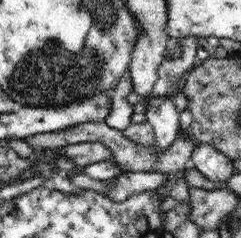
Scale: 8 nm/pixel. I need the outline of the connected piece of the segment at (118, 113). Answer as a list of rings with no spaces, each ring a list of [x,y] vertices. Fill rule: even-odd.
[[[130,74],[124,75],[116,84],[114,90],[107,92],[107,96],[111,98],[112,106],[108,116],[104,118],[104,123],[108,127],[123,131],[130,126],[130,116],[132,116],[132,105],[126,102],[126,96],[132,93],[132,81]]]

